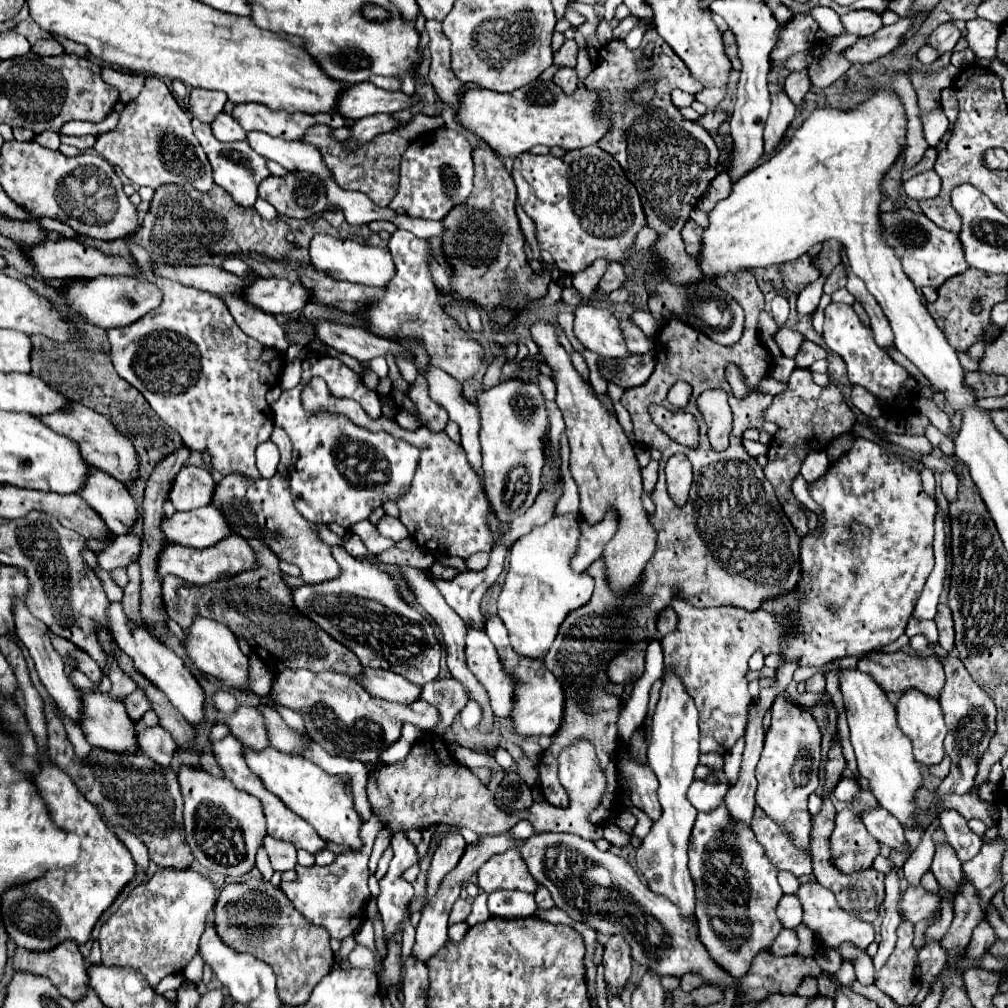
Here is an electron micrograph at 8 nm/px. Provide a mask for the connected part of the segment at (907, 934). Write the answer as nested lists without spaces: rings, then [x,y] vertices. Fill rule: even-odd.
[[[902,921],[898,925],[896,947],[886,965],[876,973],[874,985],[892,997],[898,1005],[912,1005],[920,991],[920,965],[918,951],[912,945],[914,925]]]

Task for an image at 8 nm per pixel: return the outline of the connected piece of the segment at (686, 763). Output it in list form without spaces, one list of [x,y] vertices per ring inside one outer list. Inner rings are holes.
[[[664,667],[660,699],[654,711],[652,733],[648,737],[648,765],[660,781],[658,801],[662,805],[660,819],[652,825],[650,833],[642,839],[642,845],[636,849],[636,863],[646,877],[648,887],[654,893],[666,895],[672,899],[684,913],[694,915],[694,881],[688,871],[688,845],[690,831],[696,819],[696,809],[686,797],[690,783],[694,781],[694,769],[698,765],[698,711],[692,703],[692,697],[684,691],[684,683],[672,667]]]

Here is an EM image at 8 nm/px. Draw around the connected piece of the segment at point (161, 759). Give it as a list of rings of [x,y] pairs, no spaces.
[[[160,725],[138,731],[136,741],[138,741],[140,753],[152,757],[156,763],[160,763],[164,767],[170,765],[170,757],[176,749],[176,743],[174,743],[172,735],[168,735],[168,731],[164,731]]]

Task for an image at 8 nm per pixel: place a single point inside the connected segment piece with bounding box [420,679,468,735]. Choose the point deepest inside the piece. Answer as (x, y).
(448, 695)

